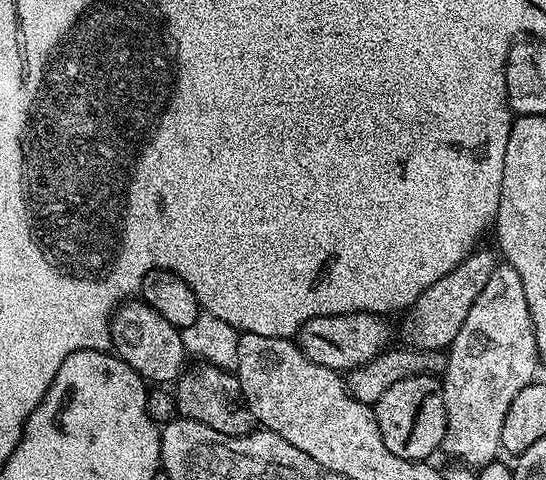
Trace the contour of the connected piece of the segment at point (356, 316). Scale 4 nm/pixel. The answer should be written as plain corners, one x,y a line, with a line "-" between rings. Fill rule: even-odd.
352,312
338,316
320,316
311,318
301,327
295,337
295,343
301,353
311,362
319,362
319,366
327,366
331,370
348,374
353,369
371,362
390,347
393,332
384,315
375,312

